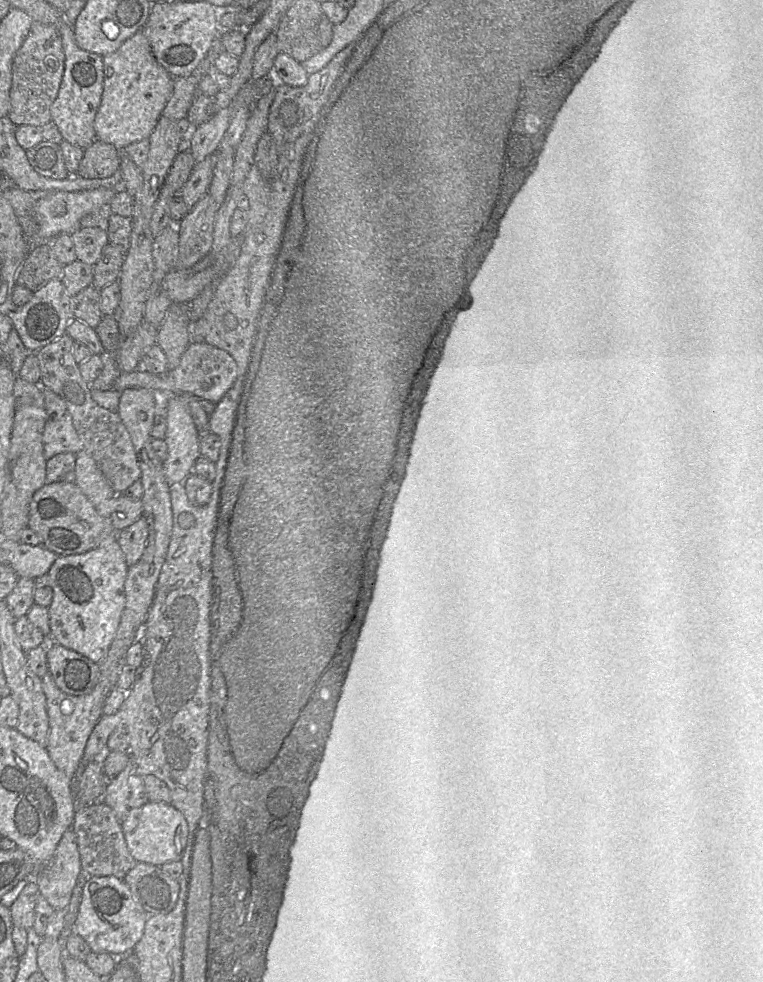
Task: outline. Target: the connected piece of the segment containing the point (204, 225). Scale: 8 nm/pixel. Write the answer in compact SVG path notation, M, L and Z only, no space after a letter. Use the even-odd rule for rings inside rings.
M206 194L176 225L178 246L173 270L191 268L211 252L217 211L218 206Z

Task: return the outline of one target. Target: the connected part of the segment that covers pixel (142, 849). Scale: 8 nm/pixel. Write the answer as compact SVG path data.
M148 801L141 807L130 809L121 821L127 848L137 863L162 866L180 861L187 845L188 826L184 816L170 804Z

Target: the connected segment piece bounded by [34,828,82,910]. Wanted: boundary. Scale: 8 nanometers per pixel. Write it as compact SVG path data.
M69 828L34 880L38 884L40 894L55 910L65 910L81 874L76 837L72 828Z

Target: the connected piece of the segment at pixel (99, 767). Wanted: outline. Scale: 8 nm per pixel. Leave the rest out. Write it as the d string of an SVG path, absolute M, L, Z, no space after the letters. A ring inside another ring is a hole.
M103 758L91 762L84 762L82 759L71 781L77 806L103 802L102 796L107 783L103 773Z

